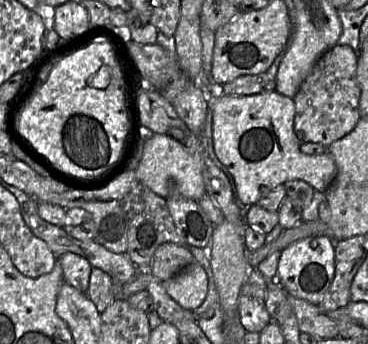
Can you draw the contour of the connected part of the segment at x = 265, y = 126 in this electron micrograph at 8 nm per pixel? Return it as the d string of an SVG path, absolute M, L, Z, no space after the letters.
M201 26L200 35L203 70L210 85L208 106L213 111L214 150L234 178L238 199L244 205L256 205L262 189L275 188L290 180L302 180L325 193L338 175L337 166L328 152L309 156L300 151L301 144L294 131L294 100L277 91L254 95L222 94L222 85L211 79L215 32Z

